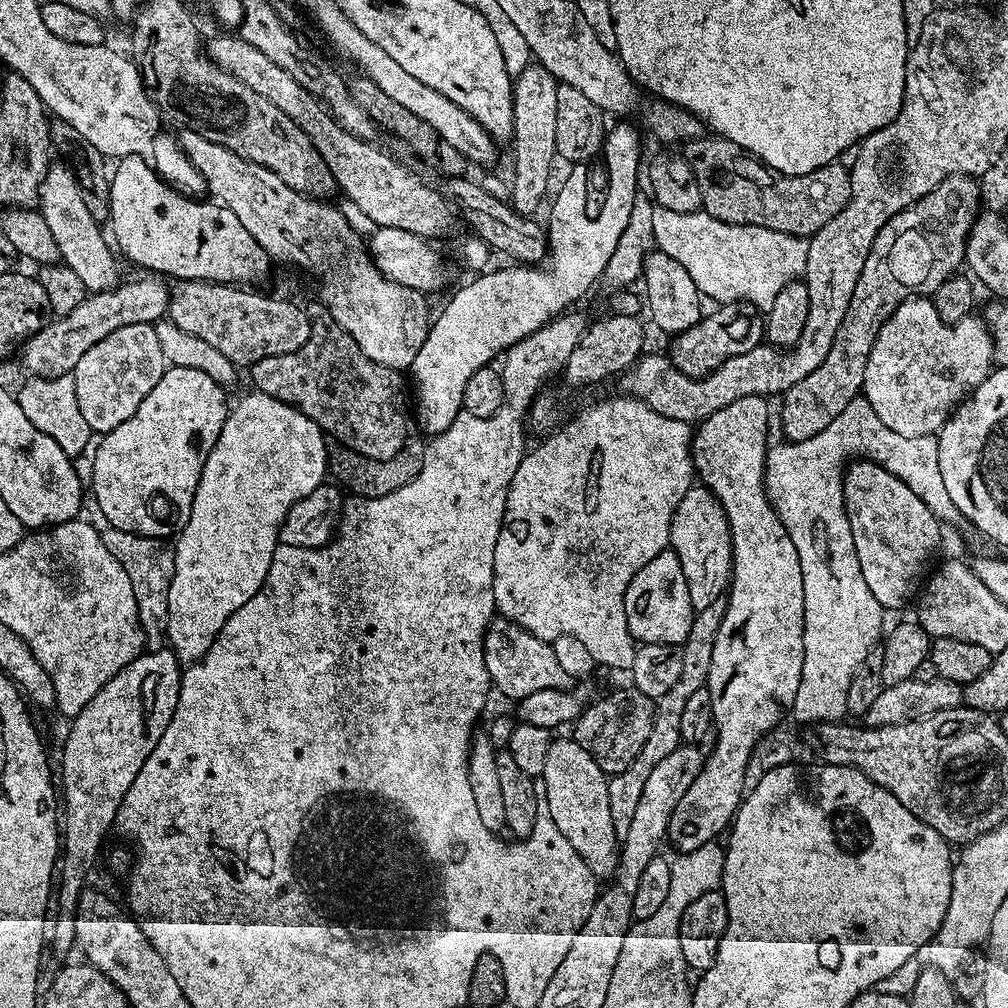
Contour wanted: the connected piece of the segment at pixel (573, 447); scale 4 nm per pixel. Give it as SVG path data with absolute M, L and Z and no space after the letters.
M620 394L617 400L604 400L601 404L596 404L593 408L588 408L585 412L580 412L572 421L569 422L565 428L557 427L536 449L525 451L522 462L518 466L518 470L514 470L514 478L510 482L510 490L508 491L508 497L506 498L506 506L504 507L504 521L500 527L500 533L498 534L498 546L494 546L494 598L496 599L497 613L505 620L512 620L518 626L522 626L530 634L534 634L538 638L542 638L546 641L557 640L560 636L573 636L579 638L585 644L586 650L590 650L590 654L594 654L597 665L603 666L604 664L608 668L624 668L624 670L631 669L634 662L634 654L636 653L638 644L633 640L630 634L630 626L626 622L626 606L624 605L624 599L626 598L626 590L630 586L630 582L634 578L634 574L638 574L638 570L642 570L642 566L646 566L646 562L650 562L650 558L658 558L658 554L662 554L669 547L668 539L670 538L670 526L672 525L672 512L676 508L676 503L680 501L682 492L682 484L679 484L676 480L671 480L664 472L689 472L693 471L692 467L692 454L690 451L690 445L694 435L693 429L689 427L683 420L675 420L674 418L666 418L662 414L658 414L651 408L650 405L644 404L641 400L635 398L629 398L627 395Z

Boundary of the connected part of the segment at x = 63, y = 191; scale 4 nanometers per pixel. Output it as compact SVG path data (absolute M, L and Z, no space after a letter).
M53 163L49 167L40 187L38 211L46 218L50 234L54 234L54 242L60 251L60 260L70 270L74 270L78 278L82 278L89 293L106 292L117 287L121 279L120 268L116 265L117 253L110 244L108 249L108 244L100 233L101 225L94 218L90 218L90 210L86 210L86 205L82 202L82 190L78 190L76 176L67 163Z

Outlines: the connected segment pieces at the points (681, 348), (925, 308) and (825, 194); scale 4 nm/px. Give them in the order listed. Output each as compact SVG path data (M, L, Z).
M747 302L721 303L717 312L701 315L700 321L690 330L679 332L671 341L672 364L687 376L708 376L715 368L722 366L730 358L738 354L746 354L746 350L754 350L766 336L766 320L761 309Z
M909 298L901 300L897 308L892 311L892 317L880 327L880 332L876 335L876 341L870 351L868 351L868 361L866 362L866 374L864 375L864 386L862 394L868 400L870 411L878 414L878 418L882 418L890 425L893 437L900 438L905 436L908 440L916 440L919 436L928 436L939 433L944 427L944 423L948 421L949 416L976 391L977 386L988 377L989 372L994 367L994 357L992 354L992 334L988 330L988 325L984 323L979 315L968 315L957 324L947 324L938 316L938 310L935 309L933 301L928 298Z
M723 138L689 140L682 155L690 162L702 190L703 211L724 223L766 227L782 234L811 238L850 202L852 174L839 162L801 176L782 174L757 160L742 146Z

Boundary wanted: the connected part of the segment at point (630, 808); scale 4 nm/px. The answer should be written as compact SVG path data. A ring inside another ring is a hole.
M719 599L715 600L706 610L693 615L690 634L686 634L682 645L682 675L667 694L662 694L662 698L655 701L654 726L650 728L650 738L646 738L646 746L638 750L638 758L634 758L634 762L630 762L626 770L622 770L608 781L610 817L617 837L622 838L626 830L630 830L630 821L634 818L642 790L652 771L658 767L658 762L662 762L662 758L667 758L669 754L674 754L674 750L682 743L680 739L682 709L686 706L686 701L693 696L694 690L702 690L708 683L710 662L714 662L714 642L718 638L718 630L722 626L722 618L725 614L726 603L723 599Z

